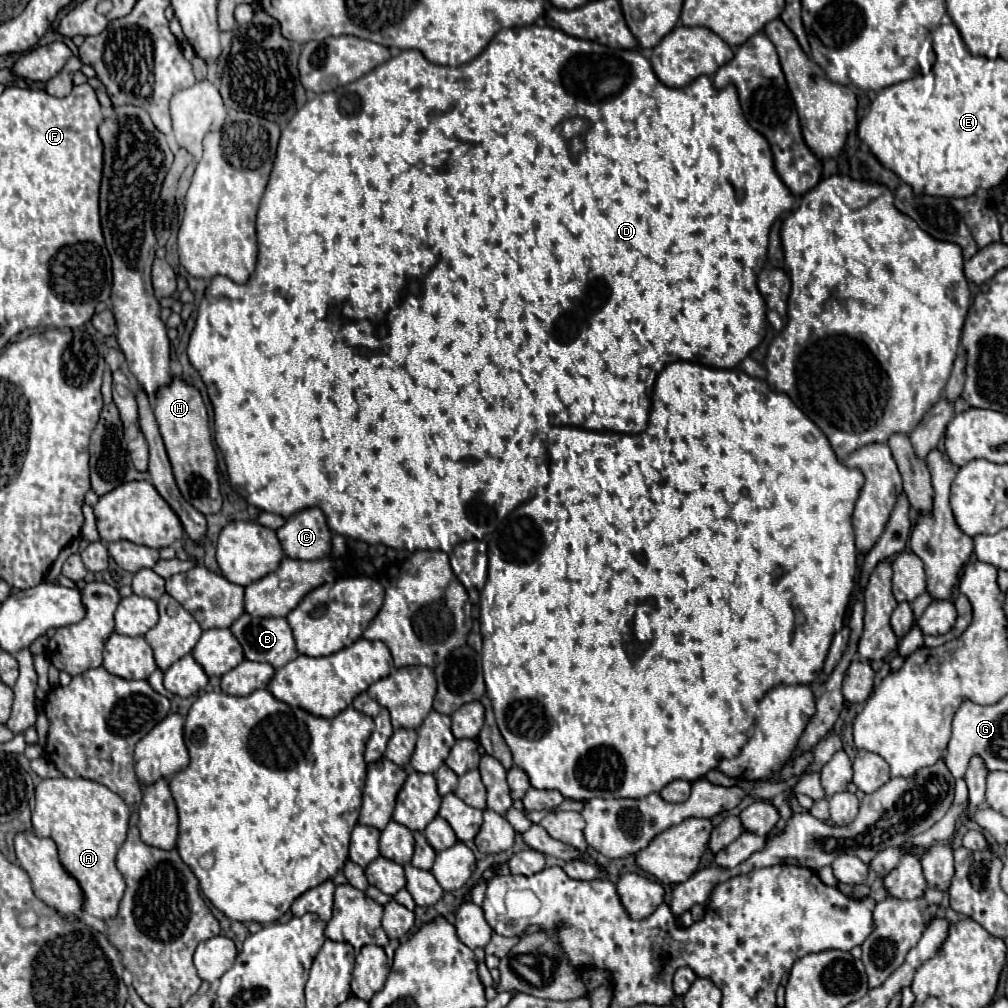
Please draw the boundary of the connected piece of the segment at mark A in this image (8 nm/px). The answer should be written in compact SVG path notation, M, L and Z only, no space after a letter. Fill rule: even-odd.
M44 778L36 786L36 804L32 810L34 834L56 842L62 866L80 882L84 910L100 920L118 914L118 904L126 890L114 858L126 840L130 814L130 808L118 794L88 778Z

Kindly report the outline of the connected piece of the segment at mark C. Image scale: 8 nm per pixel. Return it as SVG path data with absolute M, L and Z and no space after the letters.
M306 508L302 512L292 514L286 518L286 524L276 530L278 540L286 552L286 556L296 558L296 560L318 560L330 554L330 542L332 542L332 532L328 530L326 518L320 508Z

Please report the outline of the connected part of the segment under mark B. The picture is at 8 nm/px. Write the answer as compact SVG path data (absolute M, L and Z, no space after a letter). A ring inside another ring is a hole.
M242 614L230 628L248 660L268 662L278 670L298 656L286 618L252 618Z

